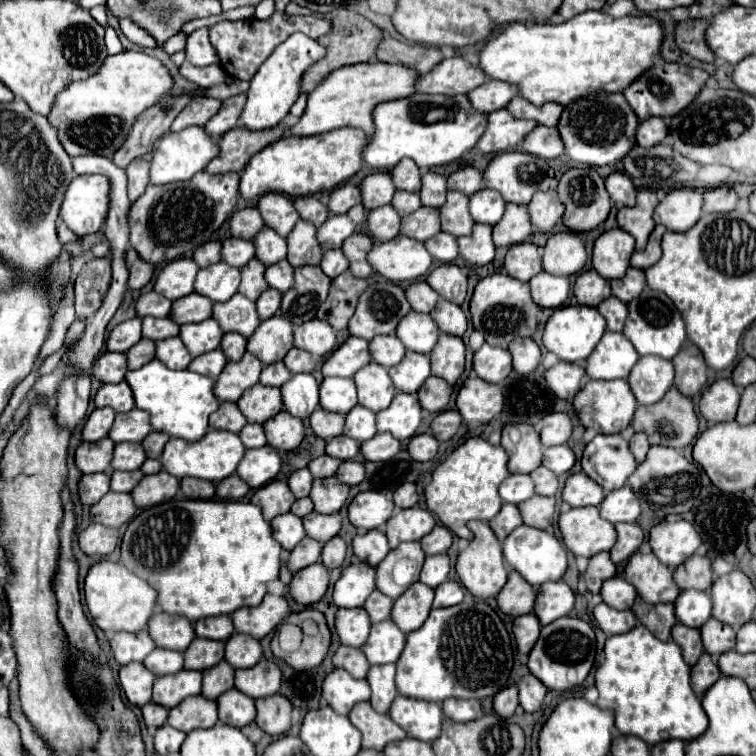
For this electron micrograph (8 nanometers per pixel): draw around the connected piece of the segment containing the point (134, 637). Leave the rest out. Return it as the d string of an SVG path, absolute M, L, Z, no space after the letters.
M147 630L127 634L127 632L117 632L111 638L111 652L115 660L123 666L129 662L143 662L143 658L155 648L151 636Z

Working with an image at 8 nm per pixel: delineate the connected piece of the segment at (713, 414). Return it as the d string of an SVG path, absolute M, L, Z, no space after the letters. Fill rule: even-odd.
M717 380L701 394L699 412L709 424L735 420L739 398L739 388L735 388L731 380Z

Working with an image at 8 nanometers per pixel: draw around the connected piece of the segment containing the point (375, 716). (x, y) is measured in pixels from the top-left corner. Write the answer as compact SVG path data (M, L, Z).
M359 702L353 706L349 712L351 724L363 734L363 748L373 748L373 750L383 750L385 744L393 740L403 740L407 734L403 728L399 728L389 714L379 714L371 708L369 702Z

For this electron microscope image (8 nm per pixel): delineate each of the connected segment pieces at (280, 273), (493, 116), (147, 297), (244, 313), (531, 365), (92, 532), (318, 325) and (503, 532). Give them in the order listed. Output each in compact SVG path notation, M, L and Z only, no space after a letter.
M281 260L273 266L269 266L265 270L265 280L271 288L279 290L279 292L287 292L287 288L291 288L293 284L293 268L291 264L287 264L287 260Z
M507 108L489 114L491 124L487 124L487 132L481 136L477 148L483 154L515 150L525 140L527 132L531 132L537 124L535 120L515 118Z
M147 292L147 294L141 294L139 300L135 302L135 312L137 312L137 318L145 318L145 316L167 318L171 312L171 300L159 296L157 292Z
M235 294L231 300L213 304L213 318L219 322L223 332L237 332L249 338L259 326L259 316L255 302L247 300L243 294Z
M515 338L509 344L509 352L513 356L513 370L519 374L529 374L537 368L541 360L541 350L531 338Z
M89 524L79 534L79 548L87 556L109 556L117 546L119 534L115 528L107 528L101 524Z
M315 318L295 330L293 342L295 348L305 350L311 356L327 356L335 350L335 330L327 322Z
M503 504L501 510L499 510L499 514L489 522L489 526L491 526L493 532L495 532L495 536L497 536L501 542L503 542L517 526L521 526L521 524L523 524L523 520L521 520L519 510L517 510L515 504Z

